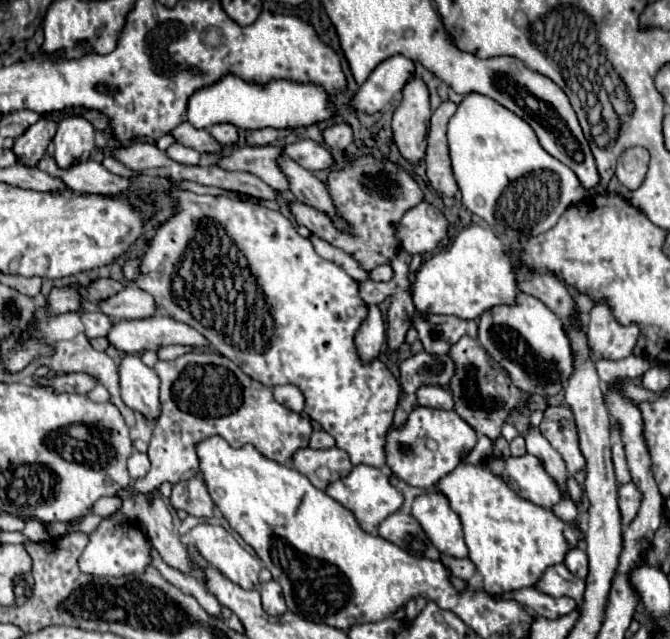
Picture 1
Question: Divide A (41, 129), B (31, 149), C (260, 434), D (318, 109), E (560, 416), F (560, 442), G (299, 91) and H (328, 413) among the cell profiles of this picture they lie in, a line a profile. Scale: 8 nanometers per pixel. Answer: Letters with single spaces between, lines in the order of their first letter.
A B
C
D G
E F
H

